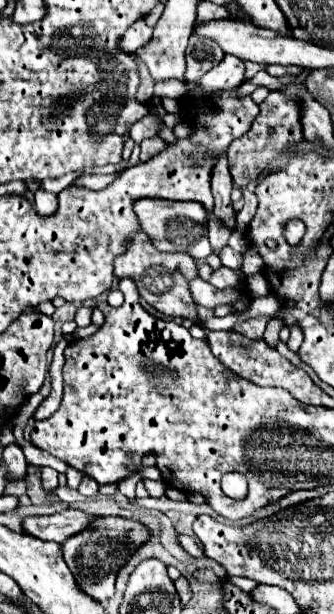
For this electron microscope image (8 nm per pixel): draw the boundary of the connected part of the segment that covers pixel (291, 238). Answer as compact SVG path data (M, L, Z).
M289 221L287 227L285 227L285 239L291 247L297 247L305 235L305 225L301 221Z

